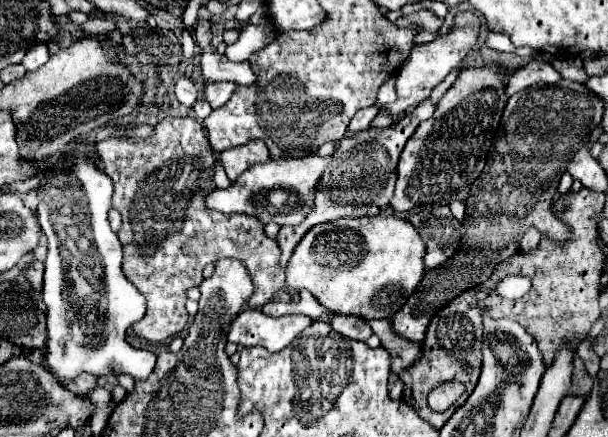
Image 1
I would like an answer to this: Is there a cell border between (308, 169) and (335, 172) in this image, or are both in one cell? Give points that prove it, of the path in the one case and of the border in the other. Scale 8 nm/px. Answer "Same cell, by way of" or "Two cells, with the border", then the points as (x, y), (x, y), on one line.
Two cells, with the border (281, 226), (295, 225), (301, 223), (306, 218), (307, 212), (310, 212), (311, 204), (313, 204), (315, 188), (317, 188), (318, 181), (330, 159)

